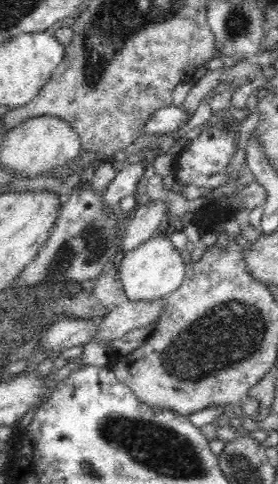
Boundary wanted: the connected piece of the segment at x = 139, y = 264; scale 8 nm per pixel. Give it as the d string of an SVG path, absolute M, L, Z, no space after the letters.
M155 235L145 243L138 245L133 251L121 255L117 260L117 278L124 289L125 295L131 301L155 301L163 300L166 295L173 293L182 283L188 265L181 258L181 255L169 242L169 238Z

